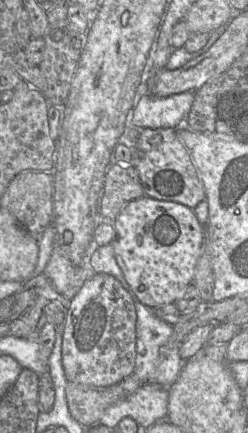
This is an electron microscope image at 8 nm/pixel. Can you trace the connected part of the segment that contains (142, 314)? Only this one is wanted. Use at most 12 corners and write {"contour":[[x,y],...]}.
{"contour":[[135,299],[136,358],[142,384],[165,388],[185,362],[166,348],[173,327]]}

